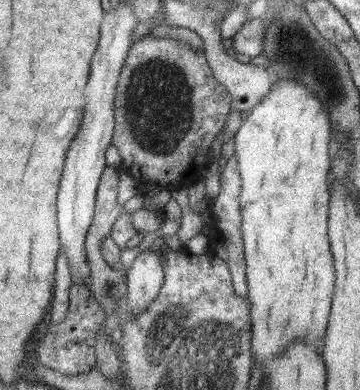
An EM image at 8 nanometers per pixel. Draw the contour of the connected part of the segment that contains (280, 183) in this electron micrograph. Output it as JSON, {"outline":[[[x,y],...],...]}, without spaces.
{"outline":[[[289,78],[278,80],[272,88],[271,93],[265,95],[255,108],[249,110],[247,120],[243,121],[235,137],[235,151],[238,168],[242,180],[240,211],[242,216],[242,237],[244,240],[244,255],[246,262],[247,298],[251,301],[251,325],[253,325],[253,356],[259,362],[265,362],[267,356],[279,355],[291,340],[301,341],[309,345],[313,351],[320,350],[324,344],[328,320],[330,317],[332,298],[334,295],[336,274],[334,258],[331,252],[331,244],[328,234],[328,217],[330,207],[330,190],[328,188],[328,177],[331,170],[331,159],[329,159],[329,142],[331,142],[331,119],[329,109],[325,103],[303,84]]]}

